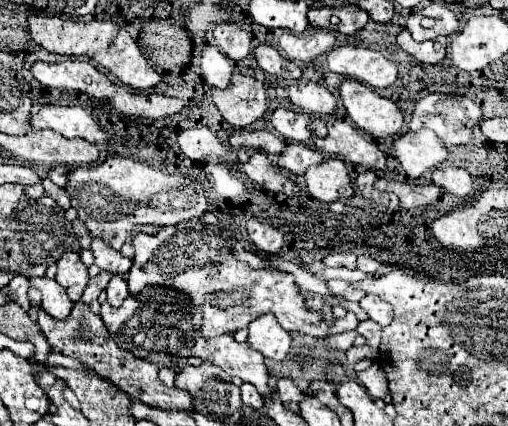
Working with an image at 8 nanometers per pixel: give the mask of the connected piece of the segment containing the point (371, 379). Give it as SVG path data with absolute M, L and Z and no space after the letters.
M373 363L367 371L357 373L357 379L361 385L367 387L373 399L385 399L385 395L389 395L387 377L385 377L385 371L379 367L379 363Z

